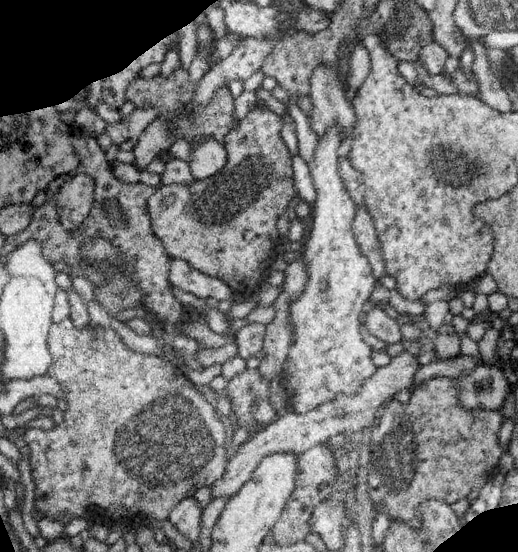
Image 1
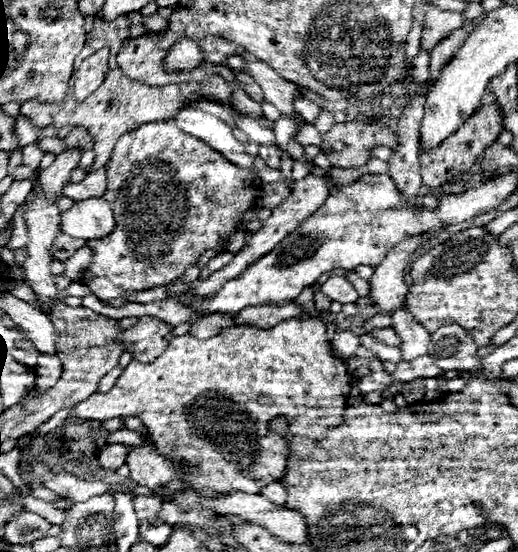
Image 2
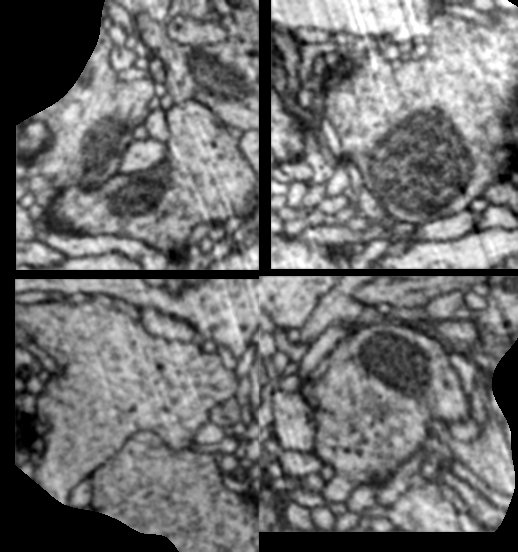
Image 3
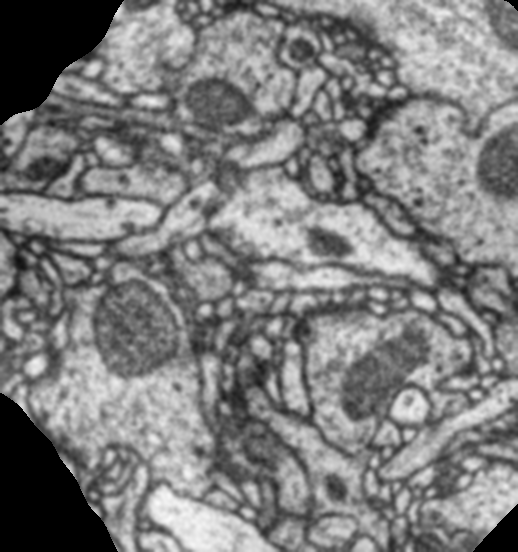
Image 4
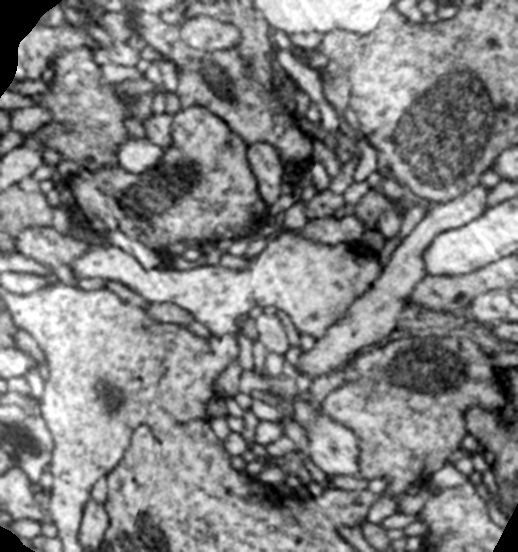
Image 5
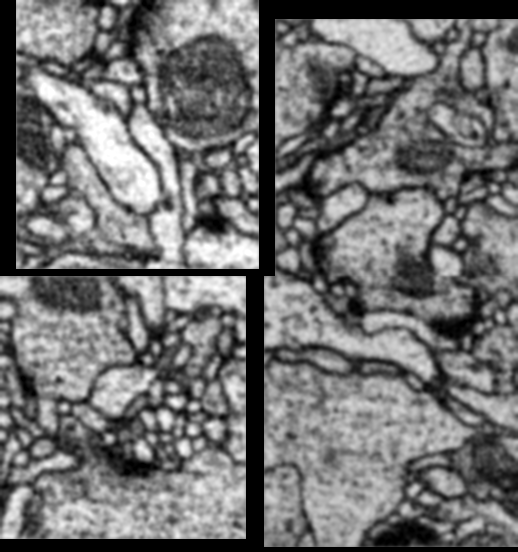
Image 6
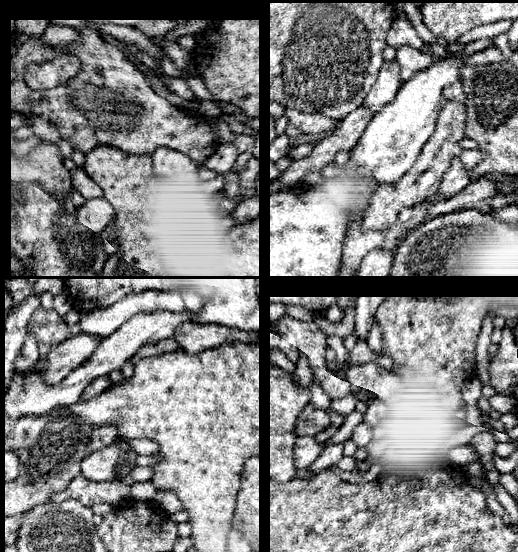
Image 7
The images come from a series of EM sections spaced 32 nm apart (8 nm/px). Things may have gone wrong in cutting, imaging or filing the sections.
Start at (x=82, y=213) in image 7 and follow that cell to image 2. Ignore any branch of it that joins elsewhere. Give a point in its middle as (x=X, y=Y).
(x=88, y=220)

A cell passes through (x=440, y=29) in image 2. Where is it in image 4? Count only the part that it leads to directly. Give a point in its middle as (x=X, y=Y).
(x=73, y=270)

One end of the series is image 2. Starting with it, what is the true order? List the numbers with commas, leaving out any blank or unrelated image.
2, 4, 1, 5, 6, 3, 7

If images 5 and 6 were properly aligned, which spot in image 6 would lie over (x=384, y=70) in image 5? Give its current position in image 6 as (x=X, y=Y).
(x=288, y=92)

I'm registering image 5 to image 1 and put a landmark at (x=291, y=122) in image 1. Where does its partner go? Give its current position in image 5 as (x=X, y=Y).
(x=83, y=220)

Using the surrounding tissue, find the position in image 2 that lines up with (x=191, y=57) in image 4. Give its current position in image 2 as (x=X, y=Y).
(x=516, y=259)

